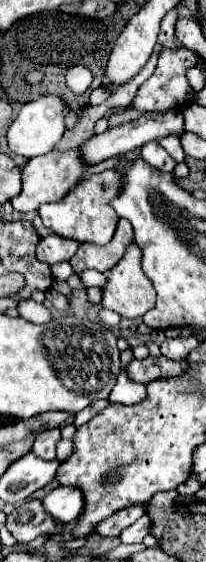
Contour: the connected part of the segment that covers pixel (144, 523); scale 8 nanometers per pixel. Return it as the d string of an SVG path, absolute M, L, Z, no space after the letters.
M142 515L134 525L130 525L128 529L122 531L120 535L120 541L126 543L126 545L132 545L132 543L142 543L142 539L148 535L148 529L150 529L150 521L146 515Z

